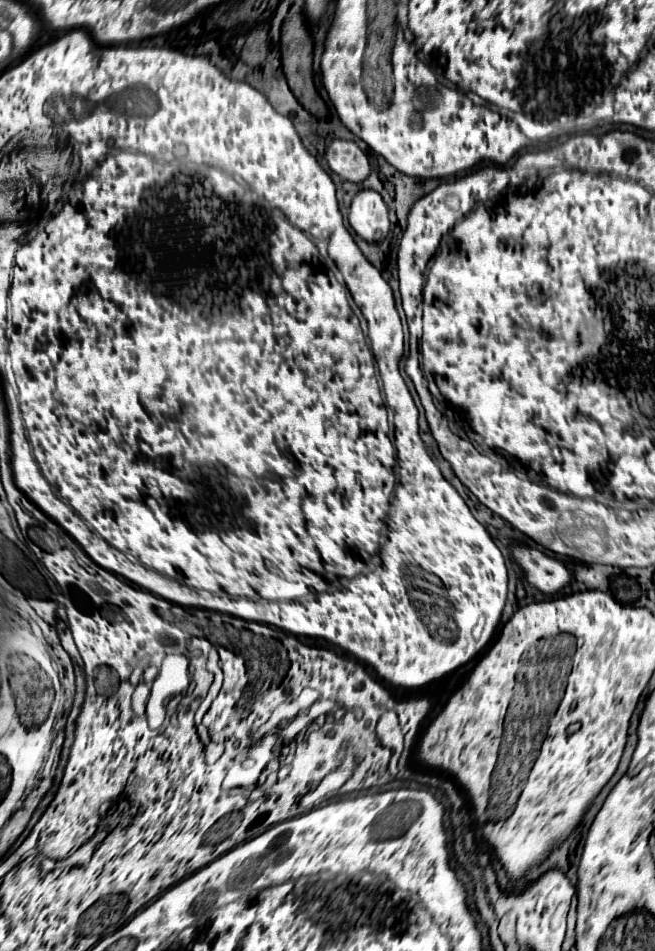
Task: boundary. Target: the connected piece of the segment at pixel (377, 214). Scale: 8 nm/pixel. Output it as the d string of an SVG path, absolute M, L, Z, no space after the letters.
M361 189L349 207L349 225L369 243L381 241L389 231L389 211L381 195L373 189Z

